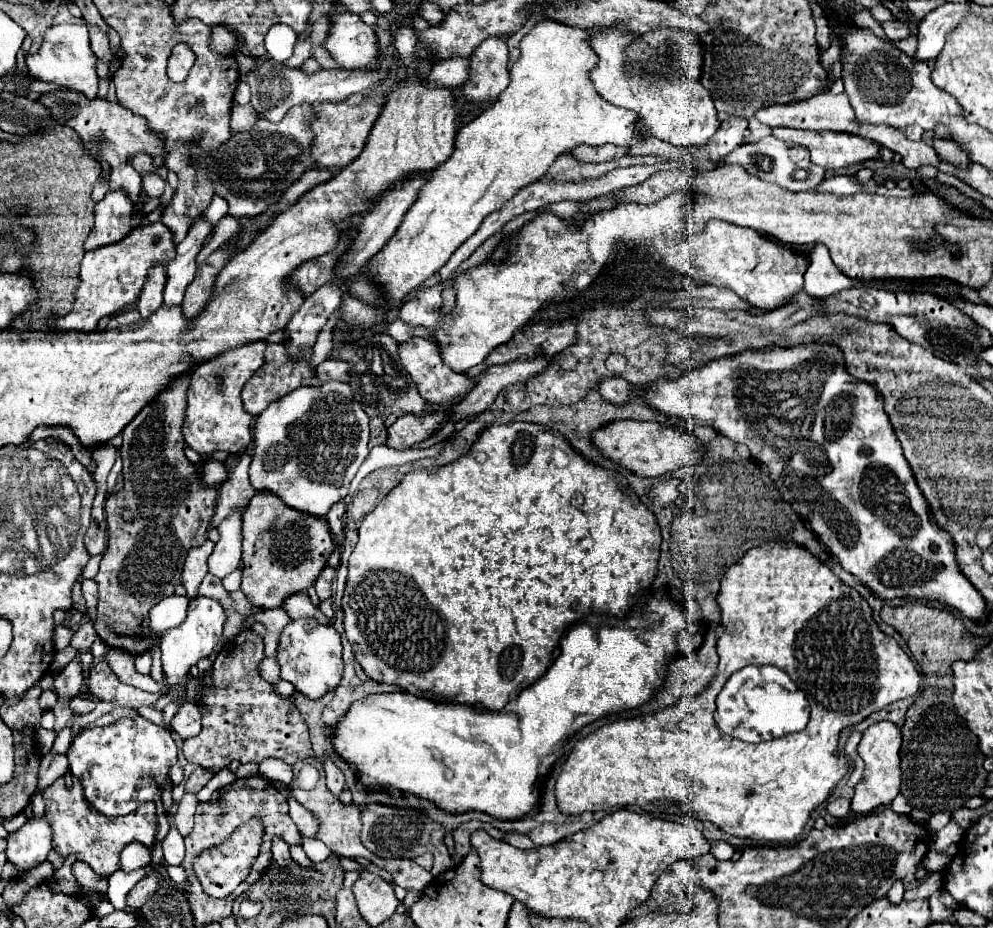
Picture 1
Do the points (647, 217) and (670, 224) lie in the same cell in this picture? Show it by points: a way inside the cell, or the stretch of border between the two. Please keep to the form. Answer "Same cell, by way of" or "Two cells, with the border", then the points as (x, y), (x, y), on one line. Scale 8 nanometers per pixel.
Same cell, by way of (658, 220)

